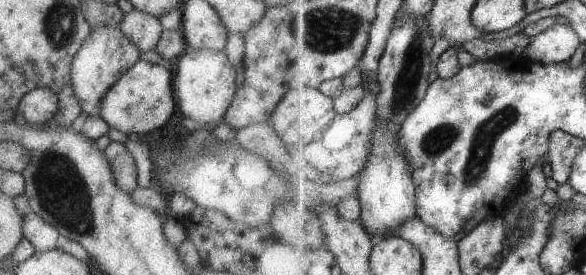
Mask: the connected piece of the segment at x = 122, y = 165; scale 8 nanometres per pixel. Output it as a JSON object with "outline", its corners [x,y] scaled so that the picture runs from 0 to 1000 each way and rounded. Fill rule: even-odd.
{"outline":[[[188,513],[174,553],[186,596],[196,673],[222,709],[234,676],[230,665],[234,622],[227,571],[205,516]]]}

